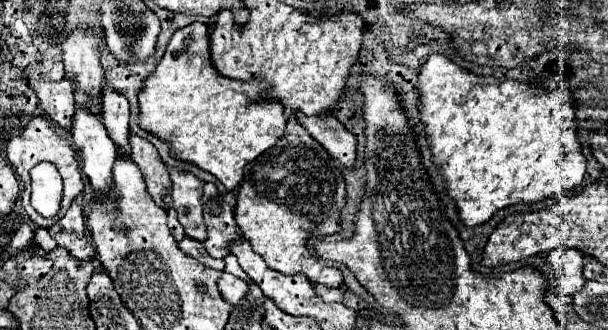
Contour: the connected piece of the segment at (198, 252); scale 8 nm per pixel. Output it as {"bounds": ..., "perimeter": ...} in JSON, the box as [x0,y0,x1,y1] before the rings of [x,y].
{"bounds":[178,237,224,271],"perimeter":[[[186,237],[186,239],[182,239],[178,245],[180,245],[180,249],[182,249],[186,255],[198,259],[202,265],[206,265],[206,267],[210,267],[210,269],[224,271],[224,261],[222,261],[222,259],[214,259],[214,257],[210,257],[208,251],[204,249],[202,241],[196,241],[196,239]]]}

